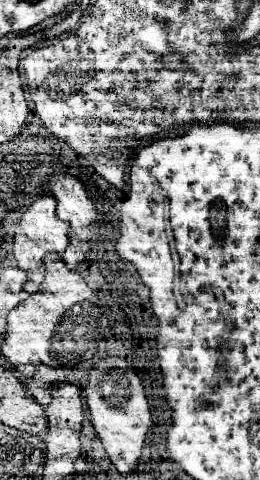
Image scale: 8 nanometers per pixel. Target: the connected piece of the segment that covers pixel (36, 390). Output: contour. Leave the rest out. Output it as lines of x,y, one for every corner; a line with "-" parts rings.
39,365
37,368
38,372
32,378
24,380
22,384
32,398
36,398
42,406
46,406
50,402
50,384
64,381
67,369
64,367
46,368
45,365

